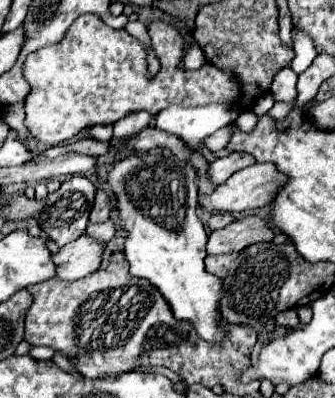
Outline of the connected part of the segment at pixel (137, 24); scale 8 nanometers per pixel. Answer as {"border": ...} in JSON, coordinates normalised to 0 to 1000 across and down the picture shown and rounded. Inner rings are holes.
{"border":[[[385,53],[385,58],[379,58],[379,68],[373,68],[373,78],[379,78],[379,83],[391,83],[397,93],[421,98],[427,108],[439,108],[439,103],[445,103],[445,93],[439,93],[439,68],[433,68],[421,53]]]}

